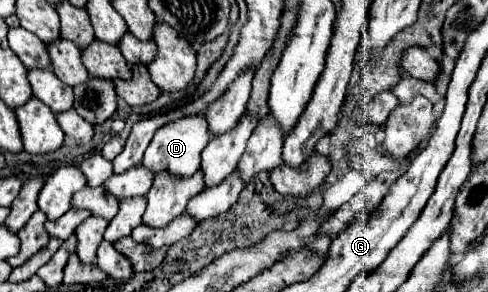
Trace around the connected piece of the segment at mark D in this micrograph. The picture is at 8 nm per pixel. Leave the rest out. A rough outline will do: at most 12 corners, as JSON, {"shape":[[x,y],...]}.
{"shape":[[205,114],[161,126],[141,164],[191,176],[211,140]]}

